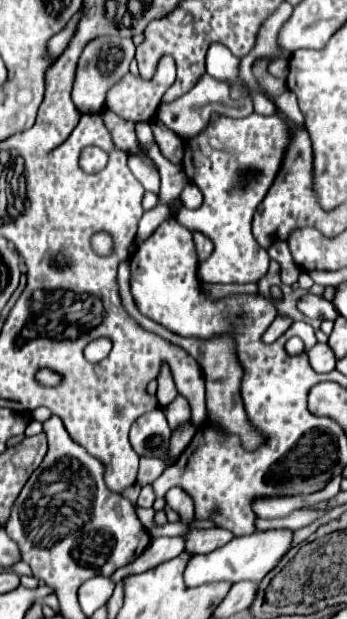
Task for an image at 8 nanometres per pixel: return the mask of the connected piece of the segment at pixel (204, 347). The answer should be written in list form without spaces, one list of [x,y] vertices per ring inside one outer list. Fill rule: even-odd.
[[[129,254],[127,259],[119,265],[119,293],[121,293],[121,299],[123,299],[123,307],[127,309],[127,313],[147,331],[153,331],[153,333],[159,333],[163,339],[187,349],[195,359],[197,363],[201,365],[203,373],[205,373],[205,383],[207,383],[207,413],[211,417],[211,421],[215,421],[217,425],[221,425],[223,429],[227,429],[227,433],[237,434],[240,436],[242,445],[246,450],[253,451],[261,444],[265,442],[265,438],[252,426],[247,417],[247,411],[245,411],[245,405],[243,405],[243,399],[241,399],[241,379],[243,379],[243,367],[237,359],[237,347],[235,347],[235,337],[231,333],[221,333],[221,335],[215,335],[211,339],[189,339],[189,337],[181,337],[181,335],[175,335],[171,333],[169,329],[163,329],[163,325],[159,323],[153,323],[149,317],[141,314],[139,307],[135,304],[133,297],[131,297],[131,281],[130,281],[130,260],[132,254]]]

